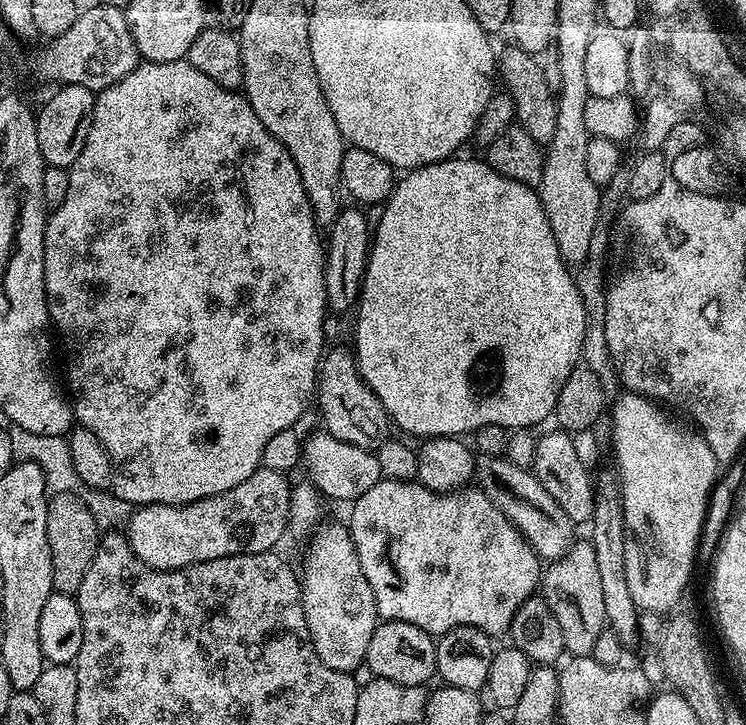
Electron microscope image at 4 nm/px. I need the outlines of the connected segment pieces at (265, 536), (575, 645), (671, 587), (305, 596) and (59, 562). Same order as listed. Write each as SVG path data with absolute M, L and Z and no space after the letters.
M259 467L234 490L189 504L145 504L126 521L126 535L134 554L158 570L205 564L214 558L273 551L288 532L288 511L293 485L278 470Z
M573 543L566 555L551 561L543 569L538 588L554 618L558 618L565 653L572 656L590 656L594 650L594 642L598 642L598 634L606 630L606 598L602 598L598 558L594 556L592 543Z
M625 391L624 396L620 396L611 401L610 412L616 415L616 464L620 477L620 489L622 490L622 510L624 511L624 541L626 542L626 582L630 582L630 594L634 598L637 609L648 612L664 612L675 609L676 603L680 600L680 595L684 592L684 587L688 584L688 579L692 576L692 563L696 560L696 543L700 540L700 531L704 528L704 515L708 512L708 495L712 492L712 487L716 484L716 467L718 461L714 450L699 431L691 427L683 428L676 420L671 420L667 416L669 413L657 401L650 400L646 396L640 396L637 392Z
M325 526L311 537L306 552L304 574L300 576L303 614L311 644L323 664L339 672L353 673L367 659L370 638L380 617L347 527Z
M57 492L49 499L46 538L50 542L52 586L55 591L75 594L78 586L82 586L82 578L86 578L86 570L90 570L90 562L94 558L94 550L98 550L101 535L102 529L94 522L94 514L90 514L90 506L86 506L81 493Z

